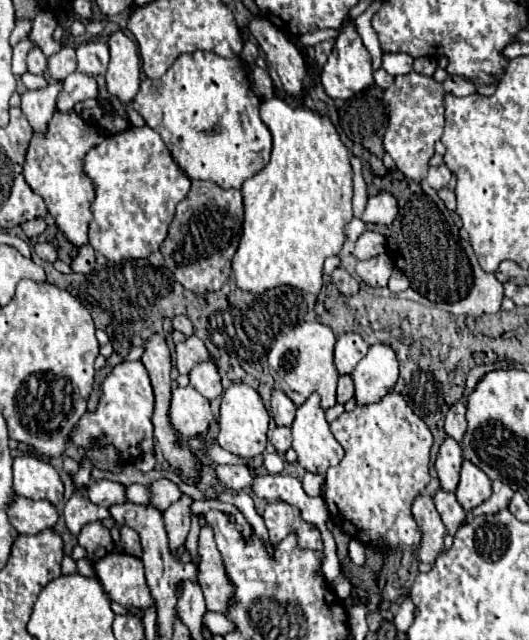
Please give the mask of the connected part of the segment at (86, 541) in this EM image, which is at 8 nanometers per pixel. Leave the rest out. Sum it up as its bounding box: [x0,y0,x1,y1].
[78,521,114,561]

